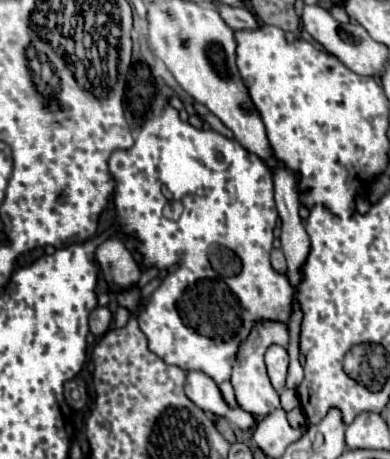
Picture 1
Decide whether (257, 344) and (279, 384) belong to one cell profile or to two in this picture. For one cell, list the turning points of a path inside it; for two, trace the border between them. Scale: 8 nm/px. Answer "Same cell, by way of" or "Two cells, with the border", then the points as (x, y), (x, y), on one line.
Two cells, with the border (280, 393), (278, 393), (271, 384), (266, 369), (264, 357), (266, 351), (269, 349), (269, 346), (279, 345), (286, 347)

